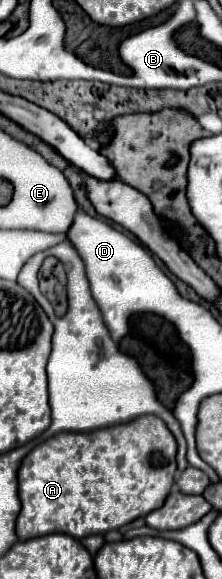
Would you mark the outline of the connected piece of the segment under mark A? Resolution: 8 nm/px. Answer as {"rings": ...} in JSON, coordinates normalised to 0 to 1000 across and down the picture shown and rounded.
{"rings":[[[626,718],[563,732],[518,732],[410,746],[275,746],[158,770],[86,805],[95,836],[95,884],[77,891],[86,933],[167,929],[230,919],[329,922],[383,929],[410,922],[473,922],[527,915],[608,895],[662,891],[680,881],[734,874],[779,826],[788,826],[797,767],[743,729],[707,718]]]}

